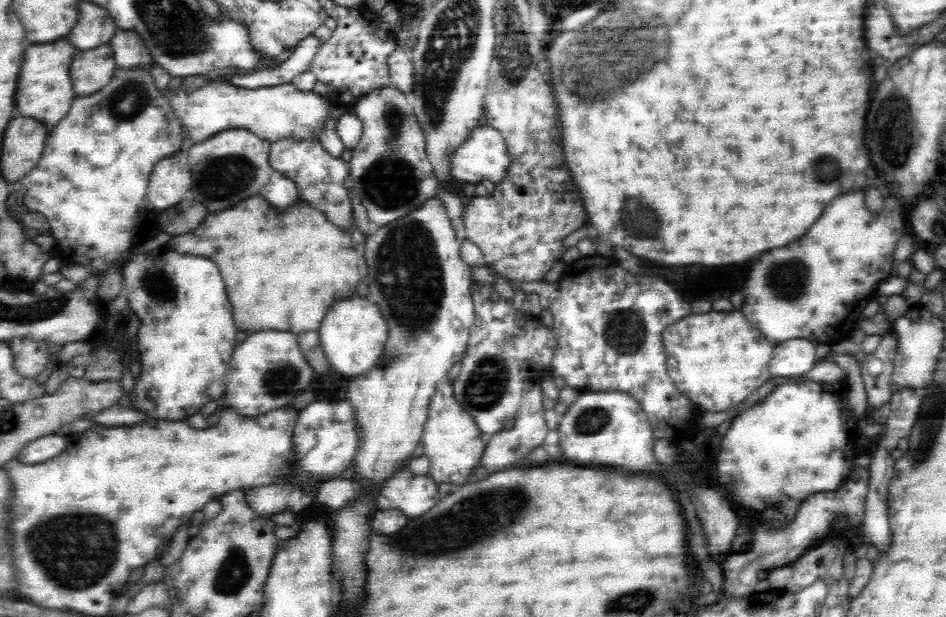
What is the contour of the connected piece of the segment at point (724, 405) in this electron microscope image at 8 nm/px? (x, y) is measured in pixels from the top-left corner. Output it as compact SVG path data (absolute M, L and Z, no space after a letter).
M735 308L730 312L690 314L670 324L662 332L669 377L683 395L699 408L710 412L724 412L741 403L771 378L768 360L772 345Z

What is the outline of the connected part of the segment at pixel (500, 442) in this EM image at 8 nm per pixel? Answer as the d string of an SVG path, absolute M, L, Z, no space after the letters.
M532 382L525 388L521 399L521 406L514 415L515 422L509 431L499 431L486 445L484 454L481 458L480 466L486 468L490 474L492 472L500 472L506 466L518 466L518 462L522 462L532 450L543 445L548 427L546 427L546 419L544 406L542 405L543 392L539 382Z

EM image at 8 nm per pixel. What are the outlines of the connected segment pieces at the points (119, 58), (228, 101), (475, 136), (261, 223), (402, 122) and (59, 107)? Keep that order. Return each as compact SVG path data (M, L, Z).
M117 29L112 40L114 64L116 69L146 69L152 67L150 52L142 43L138 33L125 29Z
M223 82L204 86L192 94L166 88L164 96L180 121L184 136L188 136L194 143L202 142L216 132L230 129L246 129L271 143L287 137L300 140L312 137L319 140L323 133L322 125L327 121L331 108L335 106L313 90L302 92L292 83L250 90L231 82Z
M484 123L475 128L448 158L448 167L451 168L451 174L458 178L458 184L478 184L484 182L484 180L492 182L494 185L499 184L510 164L511 158L507 153L507 144L503 136L497 129Z
M260 195L248 197L247 200L242 201L240 204L234 205L234 208L223 209L222 212L210 213L206 216L206 220L204 220L204 224L202 224L200 228L192 230L190 234L171 237L165 246L169 249L173 249L177 253L209 257L210 260L213 260L214 263L217 264L217 267L220 268L218 271L222 272L222 281L224 281L225 284L226 295L230 298L230 304L232 304L232 308L234 308L234 324L236 324L238 330L245 332L247 336L250 332L262 332L262 328L293 332L295 335L298 334L298 336L308 331L318 332L322 319L326 316L326 312L330 310L331 305L355 294L358 282L360 282L360 280L366 280L368 275L366 259L364 258L365 238L364 235L358 231L358 228L354 225L348 226L346 230L337 228L333 222L330 222L328 218L325 217L321 209L315 209L306 203L306 201L300 199L287 209L277 210Z
M394 84L377 88L370 91L368 95L363 96L352 106L348 107L348 112L352 112L363 122L363 133L355 149L352 149L352 159L349 165L349 181L351 188L354 190L356 197L362 203L367 212L367 218L378 227L388 225L390 222L407 216L409 212L416 210L424 201L434 197L438 193L438 197L443 202L448 217L452 221L452 227L460 241L467 239L467 232L463 222L462 202L460 194L447 192L442 190L434 175L433 167L428 161L425 152L424 131L418 124L413 111L413 95L410 92L402 92Z
M66 39L58 40L54 44L30 46L22 60L22 70L18 76L16 88L16 116L33 117L45 124L51 133L56 125L66 116L75 99L73 84L70 80L70 62L74 56L74 46L70 46Z

